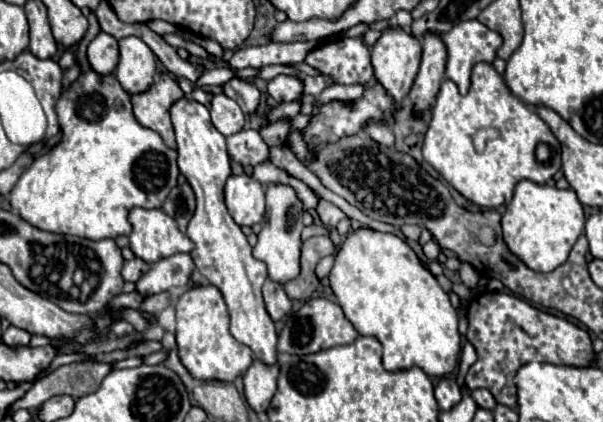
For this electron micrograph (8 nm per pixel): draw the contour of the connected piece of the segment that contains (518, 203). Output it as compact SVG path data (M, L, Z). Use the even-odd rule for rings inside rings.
M521 180L515 186L513 200L503 214L501 226L503 238L511 252L515 252L531 270L553 272L567 260L573 244L581 236L585 228L585 214L577 194L571 188L559 190L555 186Z

